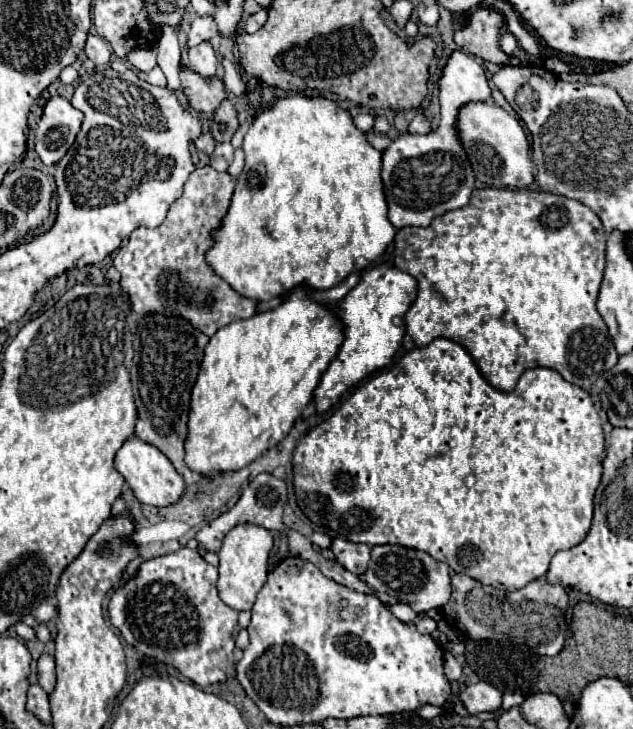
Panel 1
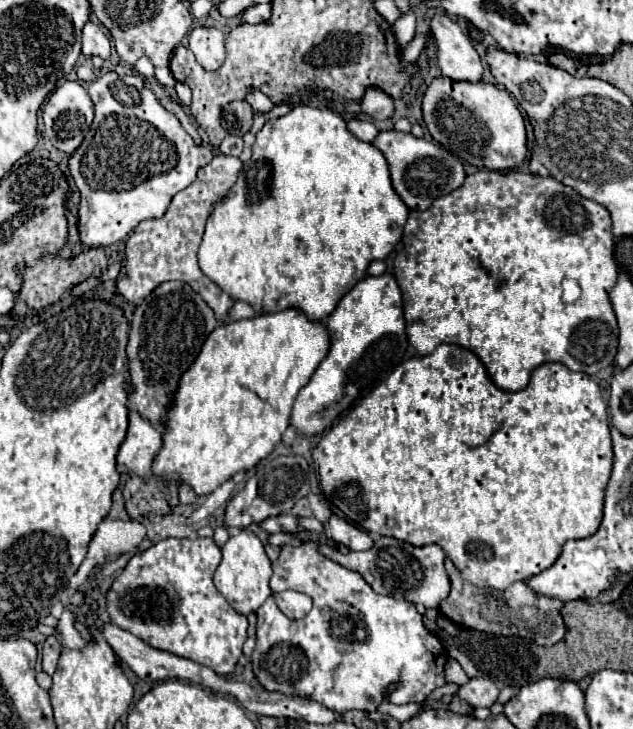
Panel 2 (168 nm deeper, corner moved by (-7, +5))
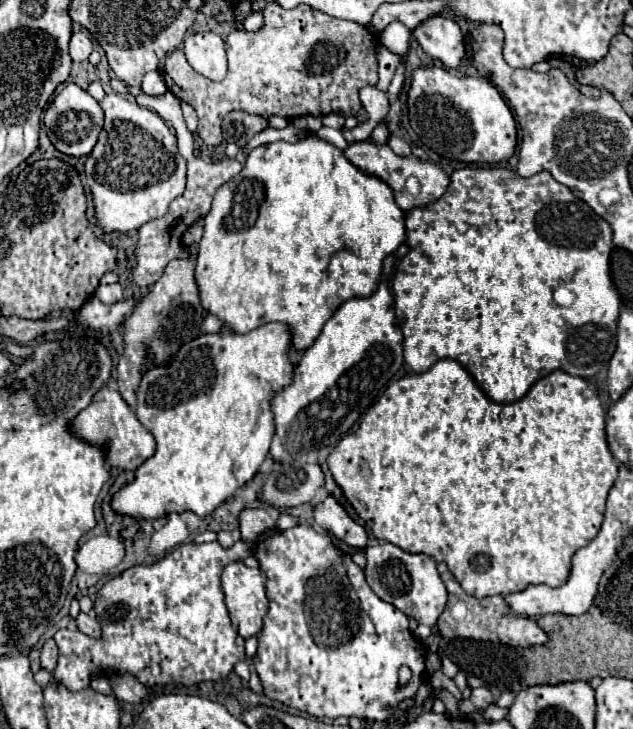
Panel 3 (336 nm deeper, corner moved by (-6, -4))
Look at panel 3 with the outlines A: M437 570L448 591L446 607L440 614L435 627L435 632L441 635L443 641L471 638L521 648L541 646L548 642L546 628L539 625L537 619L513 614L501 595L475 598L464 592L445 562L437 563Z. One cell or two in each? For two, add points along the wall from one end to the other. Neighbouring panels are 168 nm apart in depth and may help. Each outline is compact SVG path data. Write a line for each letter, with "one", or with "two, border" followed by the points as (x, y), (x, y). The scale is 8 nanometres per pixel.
A: one

